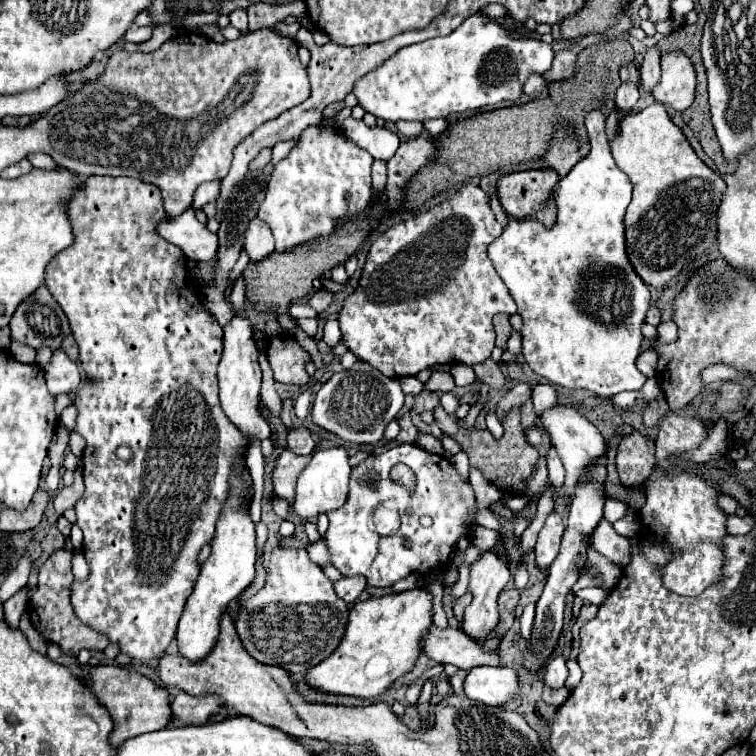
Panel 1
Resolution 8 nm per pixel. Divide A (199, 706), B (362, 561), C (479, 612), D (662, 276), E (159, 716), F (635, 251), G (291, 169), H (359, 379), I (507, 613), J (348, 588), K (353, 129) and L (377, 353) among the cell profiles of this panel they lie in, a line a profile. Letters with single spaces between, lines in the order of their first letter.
A
B
C
D F
E
G
H
I
J
K
L

